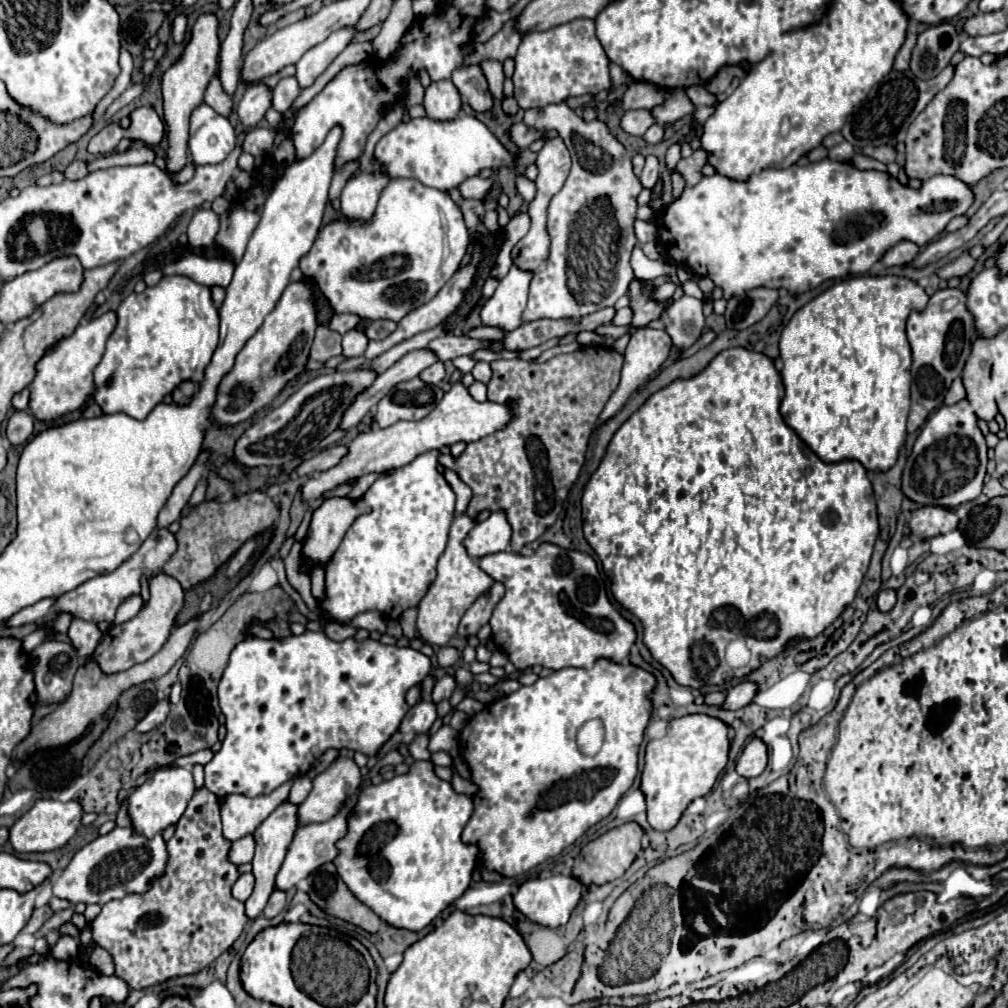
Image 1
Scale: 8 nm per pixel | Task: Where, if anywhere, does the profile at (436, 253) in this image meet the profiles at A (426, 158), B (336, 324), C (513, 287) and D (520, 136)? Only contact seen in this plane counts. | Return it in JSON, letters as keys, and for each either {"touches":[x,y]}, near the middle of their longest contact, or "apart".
{"A":{"touches":[421,183]},"B":{"touches":[350,313]},"C":"apart","D":"apart"}

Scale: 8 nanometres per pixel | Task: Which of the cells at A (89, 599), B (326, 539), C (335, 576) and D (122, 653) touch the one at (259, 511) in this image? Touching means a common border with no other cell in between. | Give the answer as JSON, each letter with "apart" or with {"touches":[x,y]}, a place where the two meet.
{"A":{"touches":[173,553]},"B":"apart","C":"apart","D":{"touches":[175,578]}}

